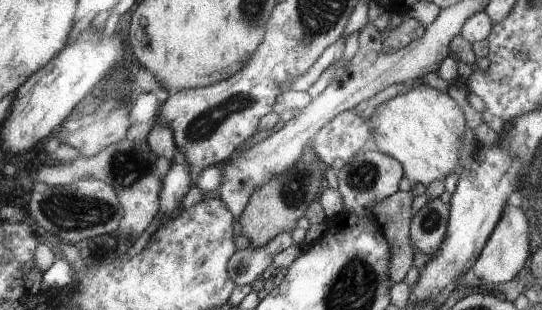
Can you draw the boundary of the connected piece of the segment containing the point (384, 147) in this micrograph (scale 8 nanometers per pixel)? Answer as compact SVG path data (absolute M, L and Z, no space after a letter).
M424 83L415 85L406 93L382 102L376 106L367 116L370 121L370 130L373 130L375 149L380 153L396 158L402 168L404 168L404 177L406 177L413 186L429 186L435 180L444 181L450 173L458 173L462 151L462 138L466 133L466 118L460 106L446 94L438 92L437 89L429 87Z

